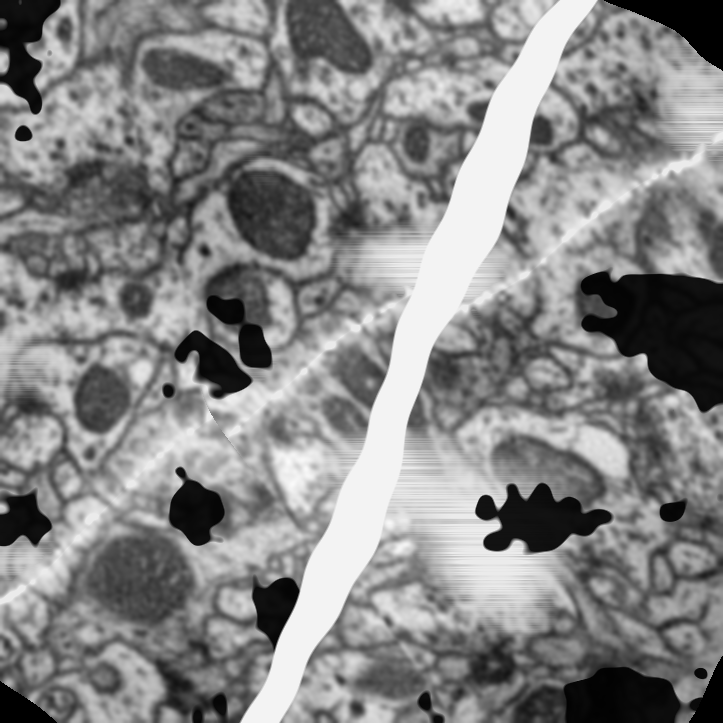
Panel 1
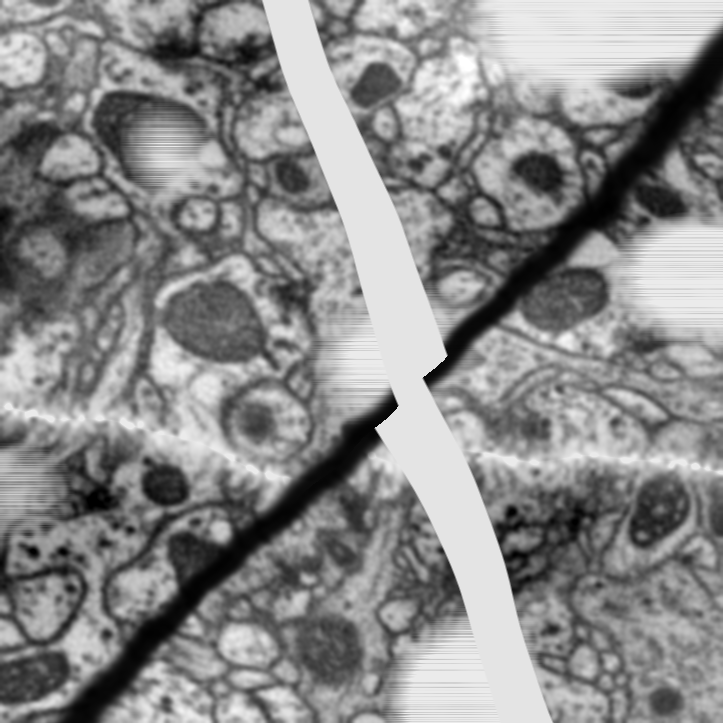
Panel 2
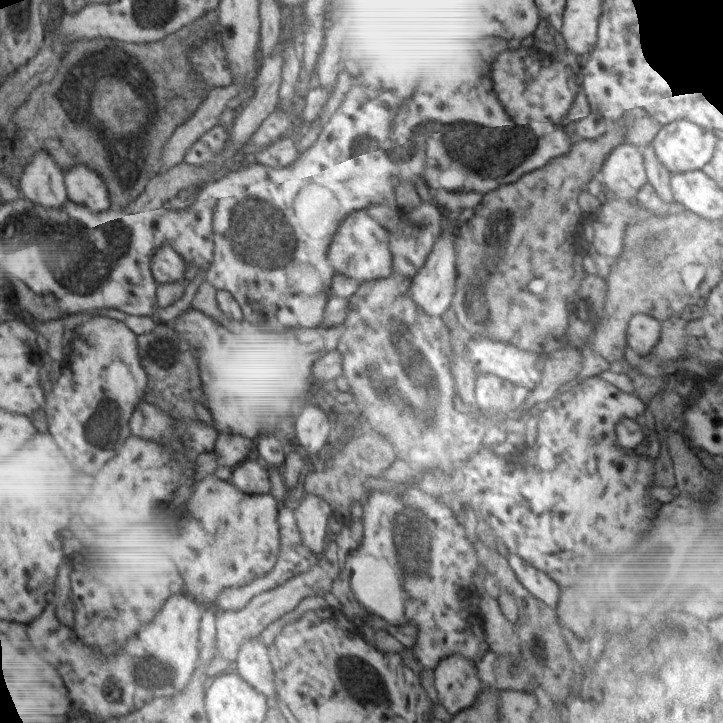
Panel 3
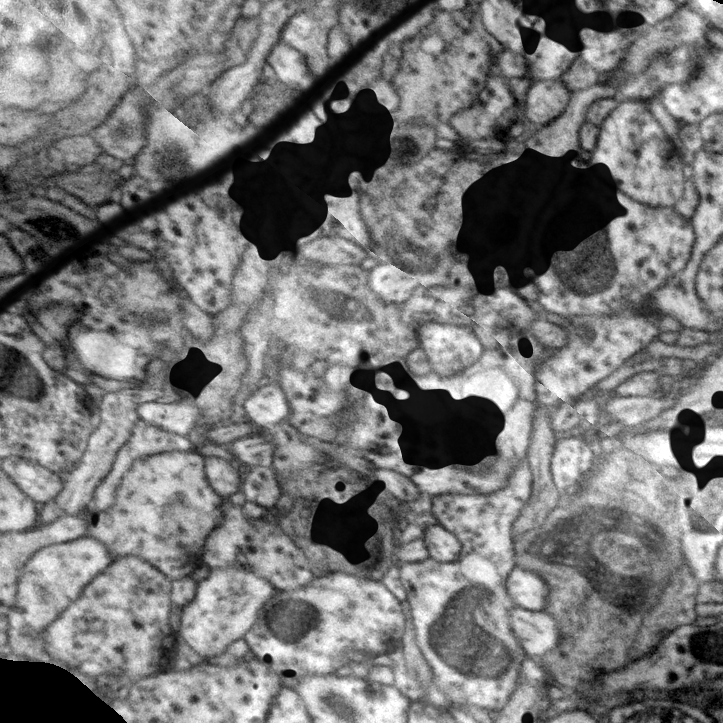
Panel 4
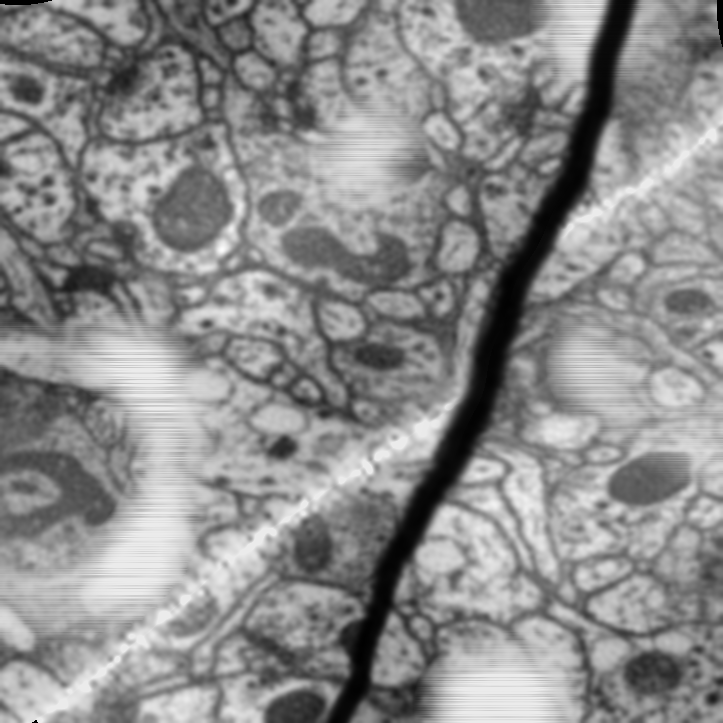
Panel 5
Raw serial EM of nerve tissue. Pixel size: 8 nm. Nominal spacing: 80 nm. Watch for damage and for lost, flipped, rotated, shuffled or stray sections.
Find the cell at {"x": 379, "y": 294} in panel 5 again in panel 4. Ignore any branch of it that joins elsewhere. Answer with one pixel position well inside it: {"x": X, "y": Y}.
{"x": 329, "y": 251}

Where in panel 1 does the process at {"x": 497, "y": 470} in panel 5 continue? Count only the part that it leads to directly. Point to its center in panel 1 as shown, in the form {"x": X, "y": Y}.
{"x": 545, "y": 374}

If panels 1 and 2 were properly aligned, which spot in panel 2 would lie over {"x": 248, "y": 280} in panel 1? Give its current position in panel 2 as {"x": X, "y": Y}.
{"x": 240, "y": 397}

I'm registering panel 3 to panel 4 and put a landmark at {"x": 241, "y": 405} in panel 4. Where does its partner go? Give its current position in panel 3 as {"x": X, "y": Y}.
{"x": 316, "y": 457}

